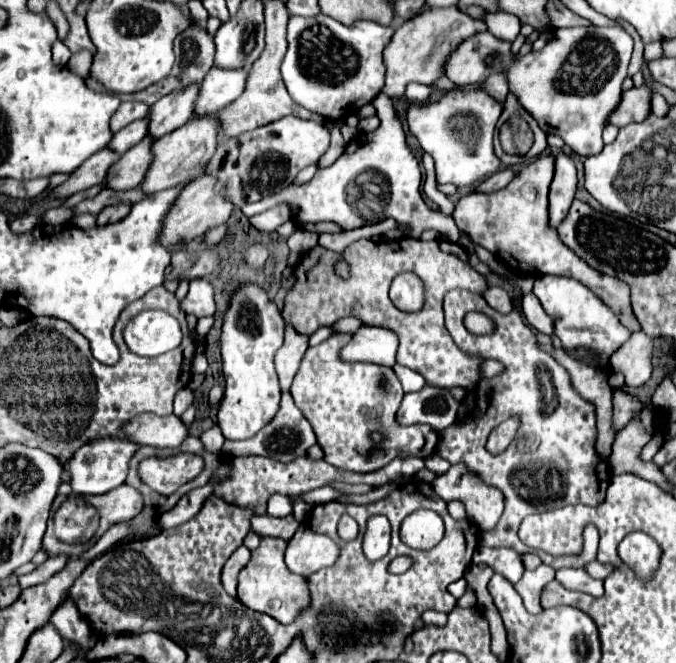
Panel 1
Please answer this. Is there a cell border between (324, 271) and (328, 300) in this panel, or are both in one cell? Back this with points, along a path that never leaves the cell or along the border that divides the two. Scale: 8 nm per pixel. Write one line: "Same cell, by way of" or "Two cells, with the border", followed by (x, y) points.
Same cell, by way of (324, 286)

